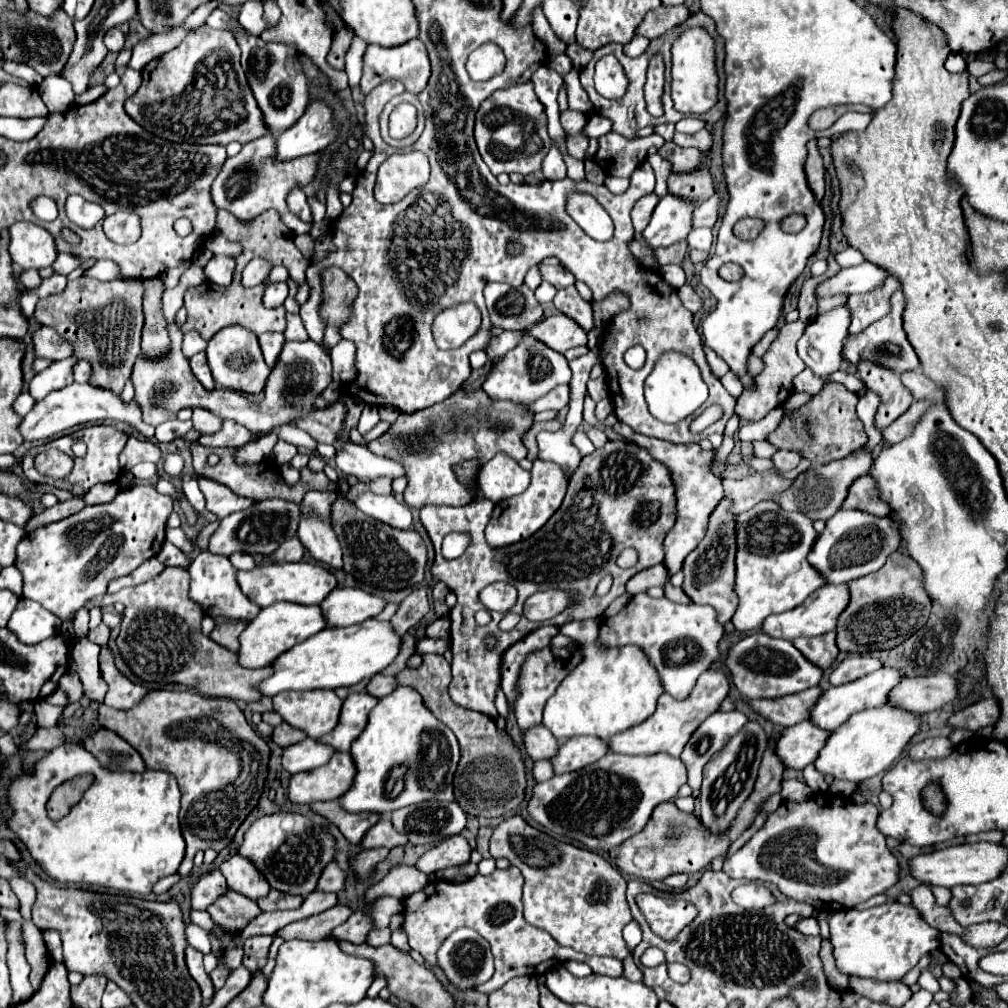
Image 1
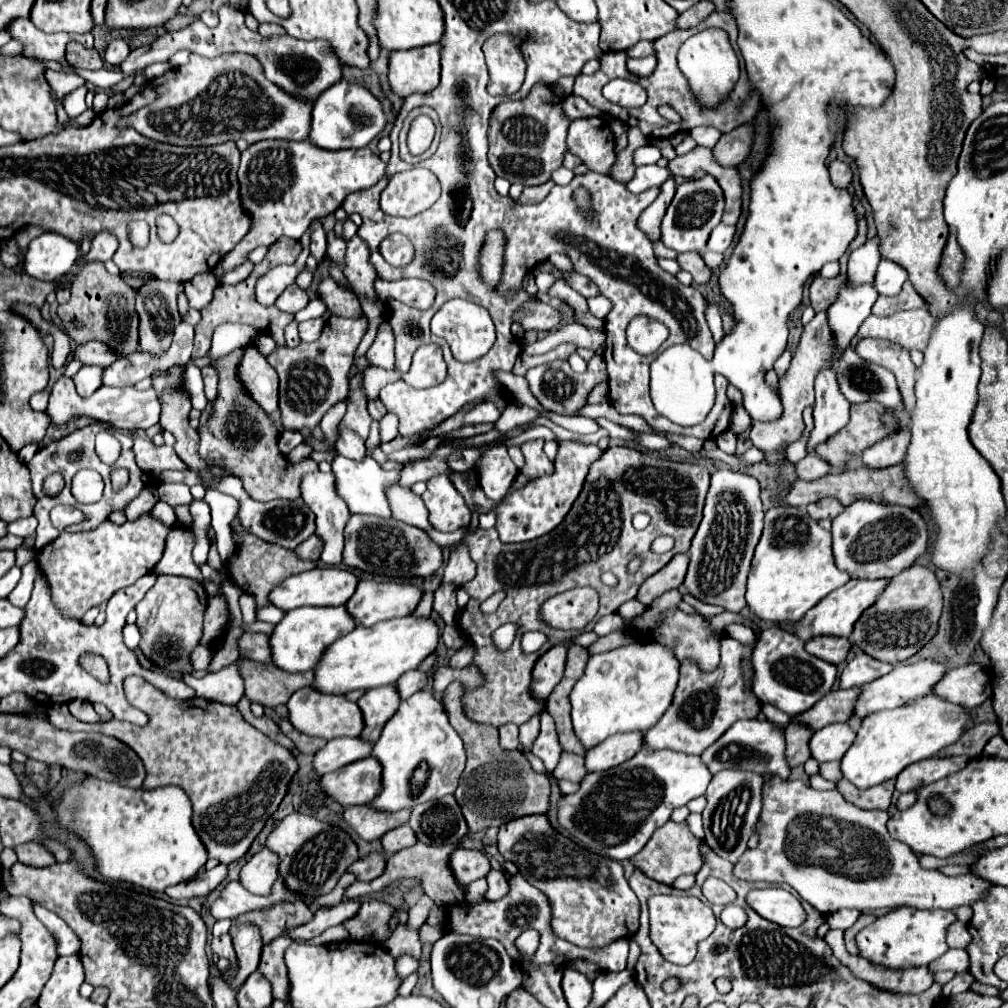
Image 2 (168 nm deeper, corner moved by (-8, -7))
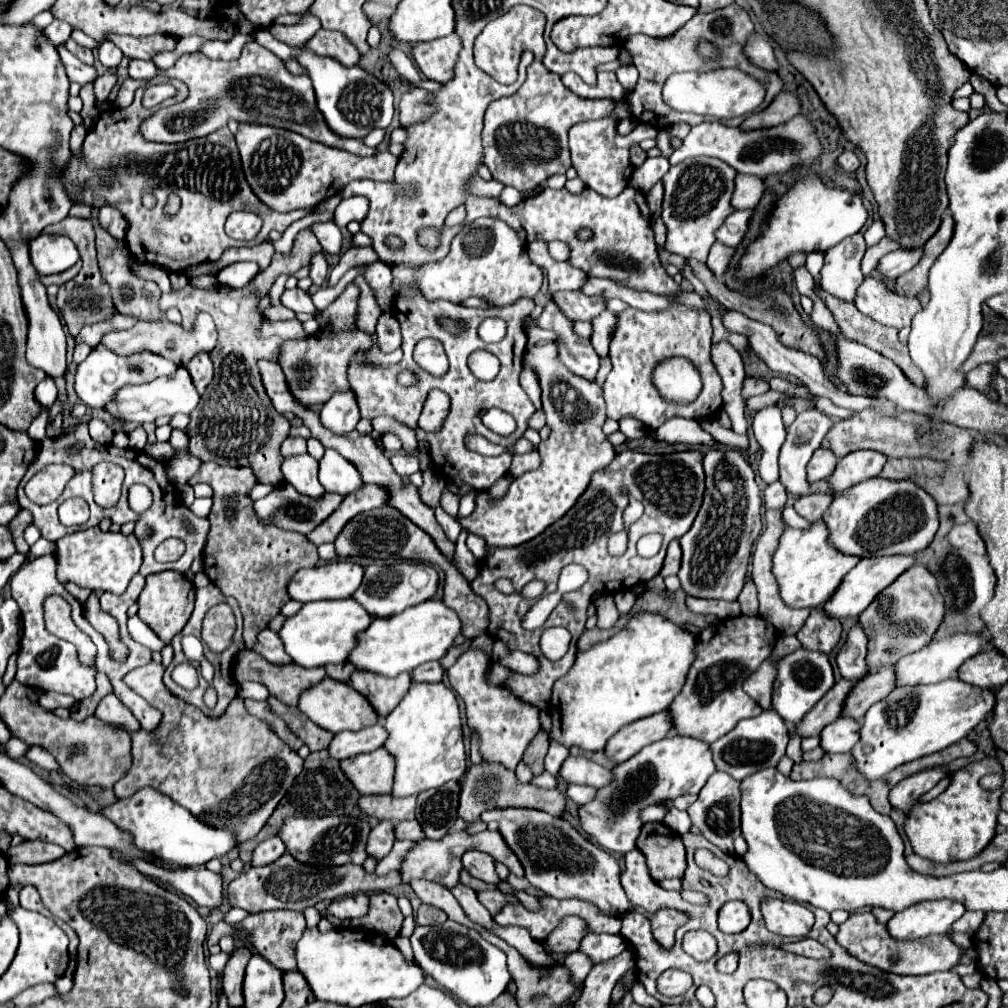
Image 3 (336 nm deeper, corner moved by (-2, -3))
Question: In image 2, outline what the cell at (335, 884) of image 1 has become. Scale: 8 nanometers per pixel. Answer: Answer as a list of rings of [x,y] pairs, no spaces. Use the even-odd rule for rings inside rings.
[[[370,854],[368,858],[356,860],[354,864],[350,864],[346,872],[354,874],[356,880],[370,882],[370,880],[378,878],[384,872],[384,866],[386,866],[386,858],[382,854]]]

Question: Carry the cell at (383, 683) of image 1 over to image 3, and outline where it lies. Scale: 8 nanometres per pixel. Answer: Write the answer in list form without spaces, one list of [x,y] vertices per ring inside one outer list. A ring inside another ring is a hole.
[[[440,662],[420,664],[420,666],[414,668],[414,672],[412,672],[414,682],[440,682],[442,676],[444,676],[444,668],[440,666]]]

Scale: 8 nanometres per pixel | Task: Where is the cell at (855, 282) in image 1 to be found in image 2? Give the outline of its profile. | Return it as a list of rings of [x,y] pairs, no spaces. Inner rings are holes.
[[[880,260],[878,272],[874,278],[874,288],[880,296],[894,296],[896,290],[902,288],[906,278],[908,278],[908,274],[904,272],[904,268],[900,268],[898,264],[894,264],[890,260]]]

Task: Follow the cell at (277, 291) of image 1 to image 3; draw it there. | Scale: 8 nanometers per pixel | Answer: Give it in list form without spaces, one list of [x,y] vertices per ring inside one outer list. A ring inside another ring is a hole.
[[[294,288],[294,290],[286,290],[282,294],[282,304],[294,312],[306,312],[306,314],[312,314],[316,312],[312,300],[310,300],[310,294],[300,290],[300,288]]]

